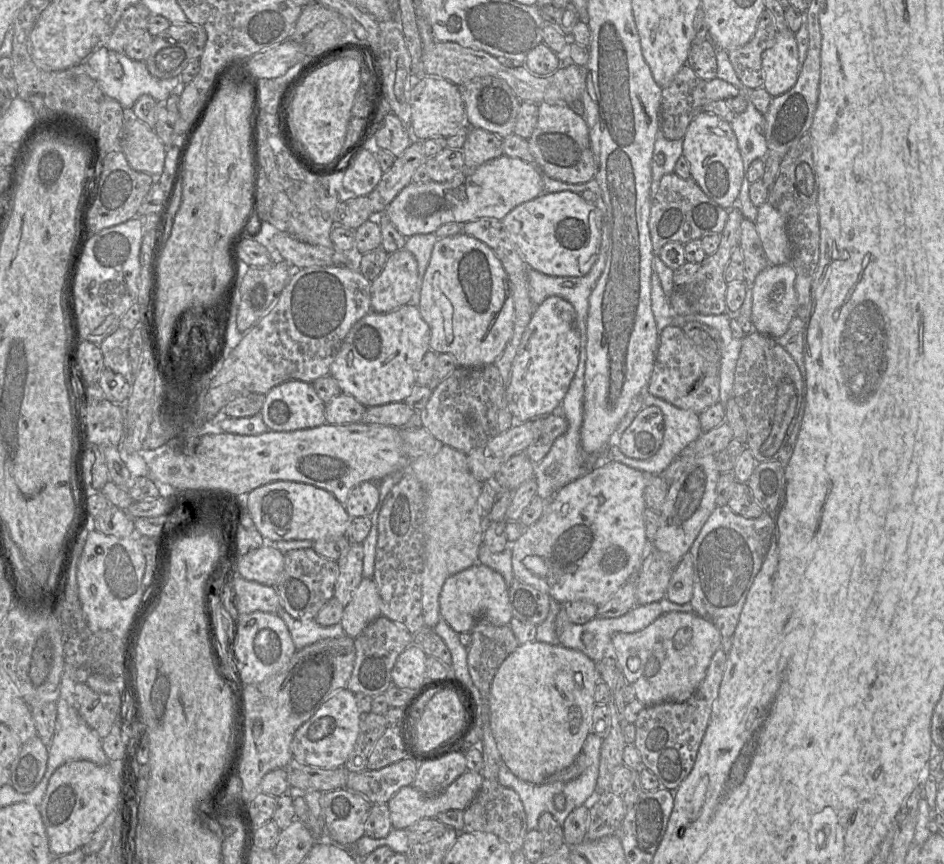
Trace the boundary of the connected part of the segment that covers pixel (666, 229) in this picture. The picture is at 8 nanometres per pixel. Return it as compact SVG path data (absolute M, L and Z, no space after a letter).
M675 173L662 177L657 193L651 199L649 230L652 249L658 256L661 248L670 242L687 244L709 234L721 234L728 219L728 211L711 200L690 177L682 179Z

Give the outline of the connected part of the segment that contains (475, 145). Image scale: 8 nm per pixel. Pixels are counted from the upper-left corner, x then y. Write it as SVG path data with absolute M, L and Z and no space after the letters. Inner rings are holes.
M471 127L462 147L466 170L503 155L502 138L481 128Z

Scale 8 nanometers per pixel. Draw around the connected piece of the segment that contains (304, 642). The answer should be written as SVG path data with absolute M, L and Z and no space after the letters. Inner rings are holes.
M280 609L277 615L285 622L296 650L323 639L339 638L346 635L340 623L324 627L319 625L314 619L294 619L284 609Z

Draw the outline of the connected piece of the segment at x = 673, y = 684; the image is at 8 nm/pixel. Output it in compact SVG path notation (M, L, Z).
M669 612L658 617L653 623L646 628L634 632L634 633L615 633L612 637L612 643L615 649L617 662L626 678L628 683L634 688L636 698L645 706L651 706L658 703L669 701L686 701L688 700L698 689L699 685L703 681L707 668L714 653L720 648L721 634L718 629L707 619L692 612Z

